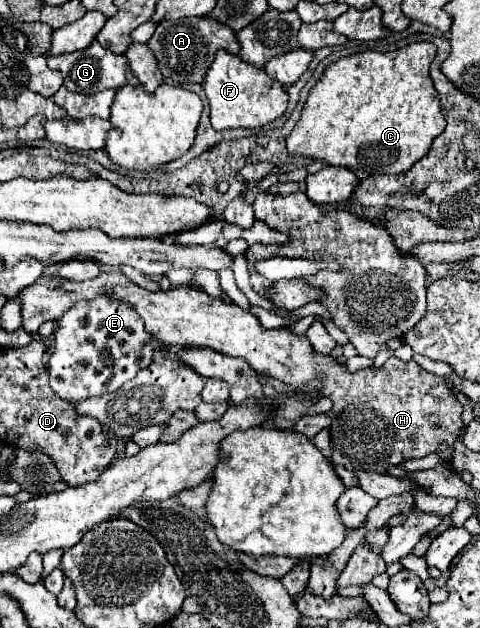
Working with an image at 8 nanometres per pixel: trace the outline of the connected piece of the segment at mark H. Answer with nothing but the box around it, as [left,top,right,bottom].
[17,269,463,473]

